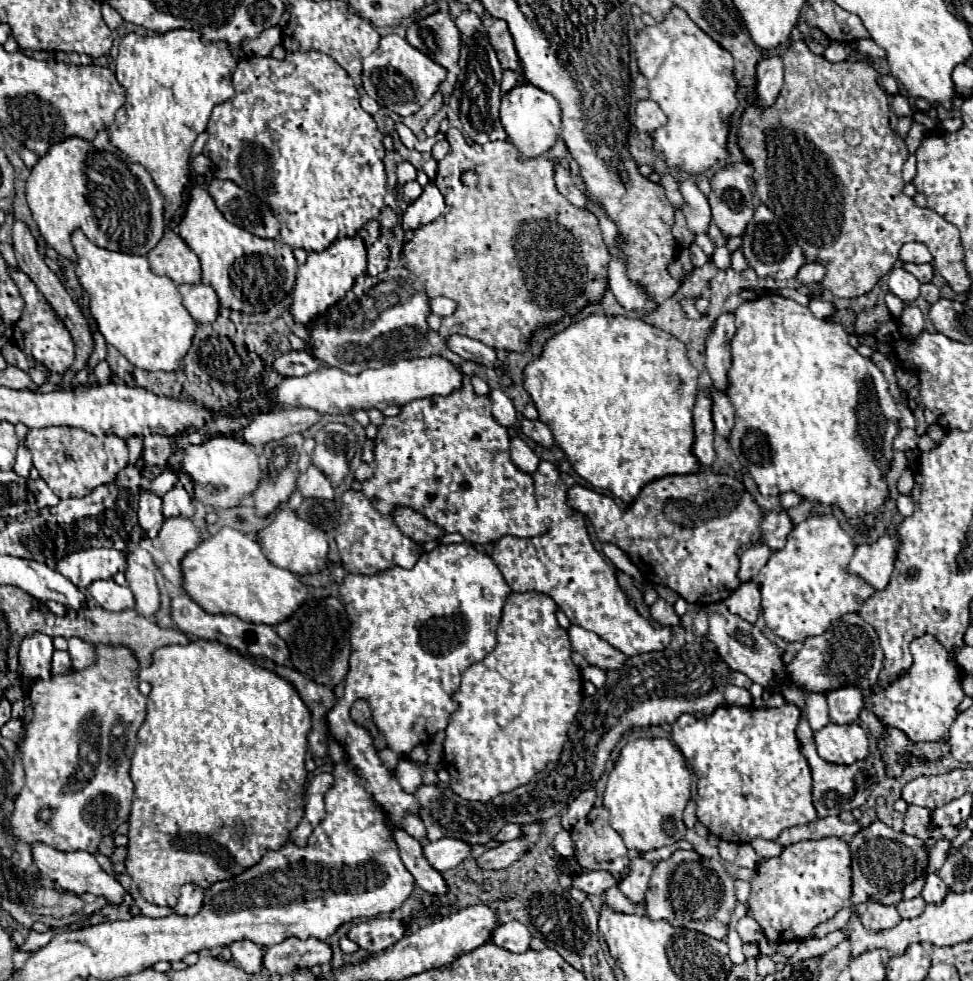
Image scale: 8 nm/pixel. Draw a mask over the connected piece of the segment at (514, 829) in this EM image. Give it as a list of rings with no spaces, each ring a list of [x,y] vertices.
[[[507,823],[499,833],[497,833],[497,841],[511,841],[511,839],[517,839],[521,835],[521,829],[519,829],[519,825],[515,825],[515,823]]]

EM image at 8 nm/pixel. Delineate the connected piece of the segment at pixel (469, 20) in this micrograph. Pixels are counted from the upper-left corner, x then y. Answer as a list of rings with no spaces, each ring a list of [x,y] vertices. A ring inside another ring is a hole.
[[[465,9],[457,19],[455,25],[461,33],[461,57],[459,67],[461,73],[457,77],[457,83],[451,97],[449,107],[457,111],[463,131],[475,141],[475,143],[491,143],[491,141],[507,141],[507,133],[499,121],[499,101],[501,101],[501,77],[503,69],[499,65],[497,53],[491,47],[491,41],[487,39],[487,29],[483,27],[481,15]]]

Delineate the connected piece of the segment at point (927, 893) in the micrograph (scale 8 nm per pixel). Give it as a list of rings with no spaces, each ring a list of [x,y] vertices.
[[[929,873],[927,875],[927,881],[925,881],[925,887],[921,891],[921,897],[927,901],[927,903],[941,903],[943,897],[947,895],[947,885],[943,883],[943,879],[939,879],[937,873]]]

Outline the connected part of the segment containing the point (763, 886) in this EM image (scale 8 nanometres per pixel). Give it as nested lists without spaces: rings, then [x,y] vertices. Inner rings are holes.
[[[825,837],[819,841],[801,841],[783,849],[781,855],[761,861],[757,875],[751,881],[749,911],[751,917],[761,925],[767,939],[793,941],[807,939],[815,925],[831,919],[837,911],[851,905],[851,853],[849,845],[839,837]]]

